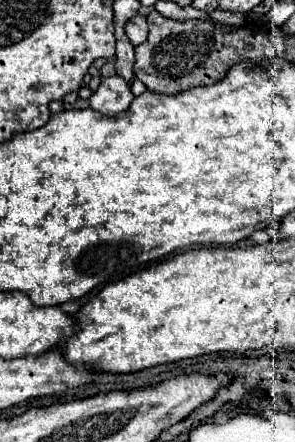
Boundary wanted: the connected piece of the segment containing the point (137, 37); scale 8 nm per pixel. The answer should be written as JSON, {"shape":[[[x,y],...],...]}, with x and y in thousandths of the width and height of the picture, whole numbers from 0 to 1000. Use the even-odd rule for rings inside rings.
{"shape":[[[454,36],[441,50],[427,50],[427,81],[454,104],[495,95],[495,86],[502,86],[502,50],[495,50],[495,41]]]}

